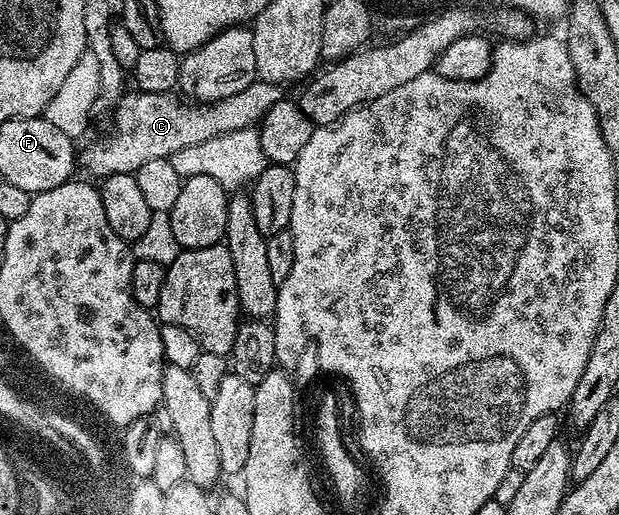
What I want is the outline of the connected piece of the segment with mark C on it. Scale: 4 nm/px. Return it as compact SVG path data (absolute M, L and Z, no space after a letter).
M261 81L215 103L195 103L174 93L127 90L113 113L114 128L110 135L88 144L83 151L81 148L81 170L83 167L87 176L98 175L97 177L116 173L133 175L140 169L140 165L145 165L148 161L169 159L180 153L180 149L188 149L188 145L200 145L204 141L212 141L212 137L261 123L264 113L268 113L268 109L272 109L272 105L283 98L284 91L279 84Z

